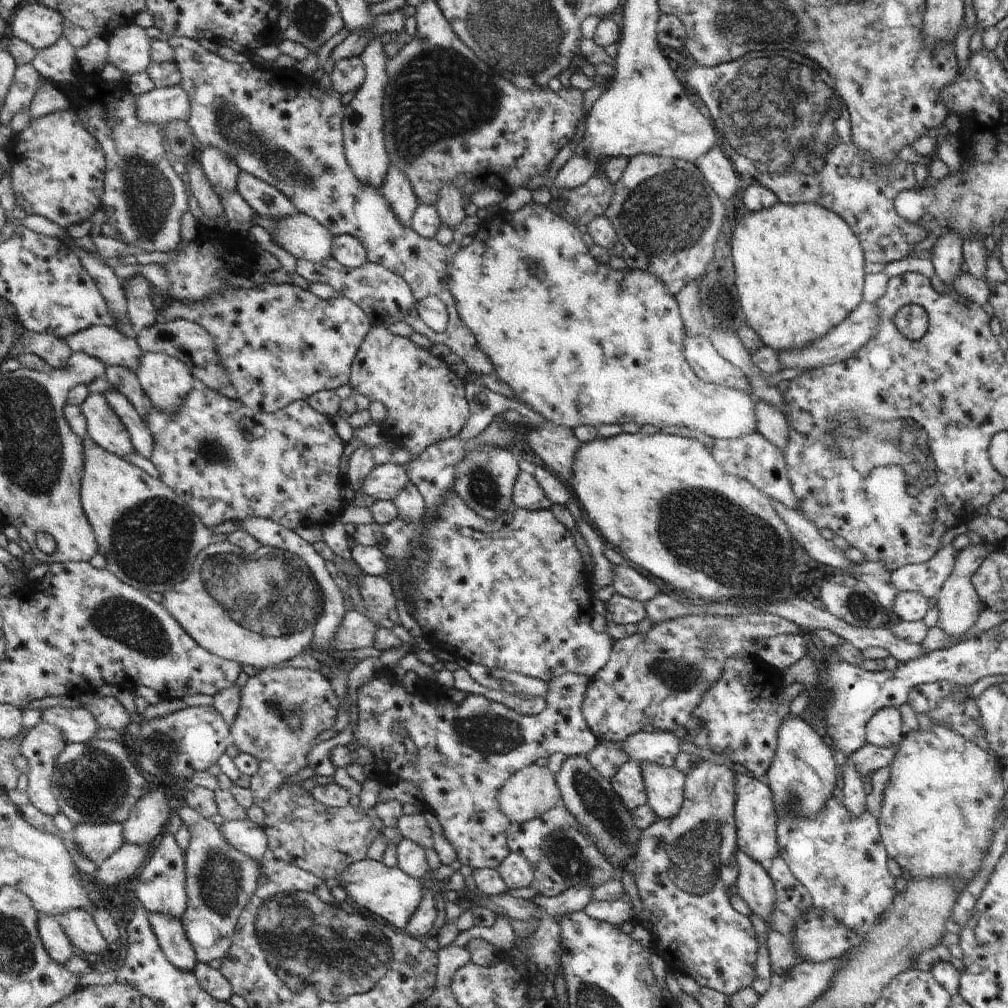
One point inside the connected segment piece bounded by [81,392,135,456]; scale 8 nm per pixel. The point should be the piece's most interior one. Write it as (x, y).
(105, 428)

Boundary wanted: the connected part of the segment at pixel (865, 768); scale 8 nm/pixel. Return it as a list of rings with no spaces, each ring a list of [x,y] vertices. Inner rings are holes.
[[[891,744],[891,746],[885,746],[885,748],[863,746],[861,750],[853,752],[849,758],[855,762],[855,770],[859,774],[863,774],[865,778],[869,778],[875,770],[889,768],[889,764],[893,762],[897,750],[899,750],[899,744]]]

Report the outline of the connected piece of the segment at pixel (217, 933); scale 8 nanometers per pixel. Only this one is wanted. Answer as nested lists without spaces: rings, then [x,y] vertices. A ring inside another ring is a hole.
[[[185,806],[181,810],[181,820],[191,838],[191,844],[185,850],[189,874],[189,912],[183,916],[183,926],[201,964],[209,964],[211,960],[227,960],[233,950],[241,916],[249,904],[253,904],[257,888],[261,888],[265,866],[235,848],[231,840],[227,840],[225,832],[221,832],[211,818],[205,818],[197,810]]]

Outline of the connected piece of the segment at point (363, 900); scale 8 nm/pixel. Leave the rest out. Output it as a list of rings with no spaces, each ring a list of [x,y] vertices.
[[[363,860],[349,868],[349,872],[343,876],[343,882],[351,900],[357,900],[361,908],[369,908],[369,912],[377,912],[377,916],[383,916],[389,924],[393,924],[393,928],[401,928],[401,932],[409,930],[409,920],[421,908],[421,904],[425,904],[427,890],[423,888],[421,878],[411,876],[399,866],[387,868],[383,862]]]

